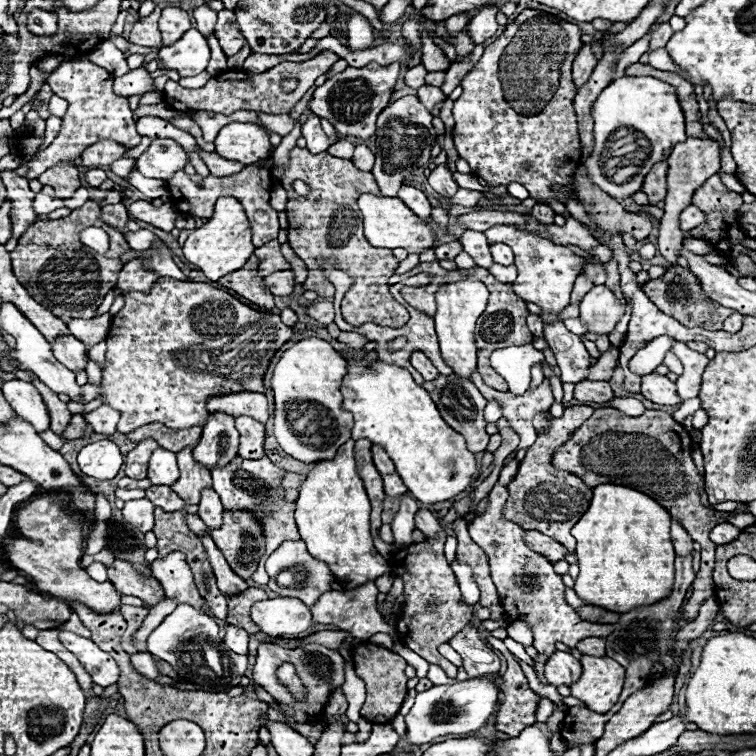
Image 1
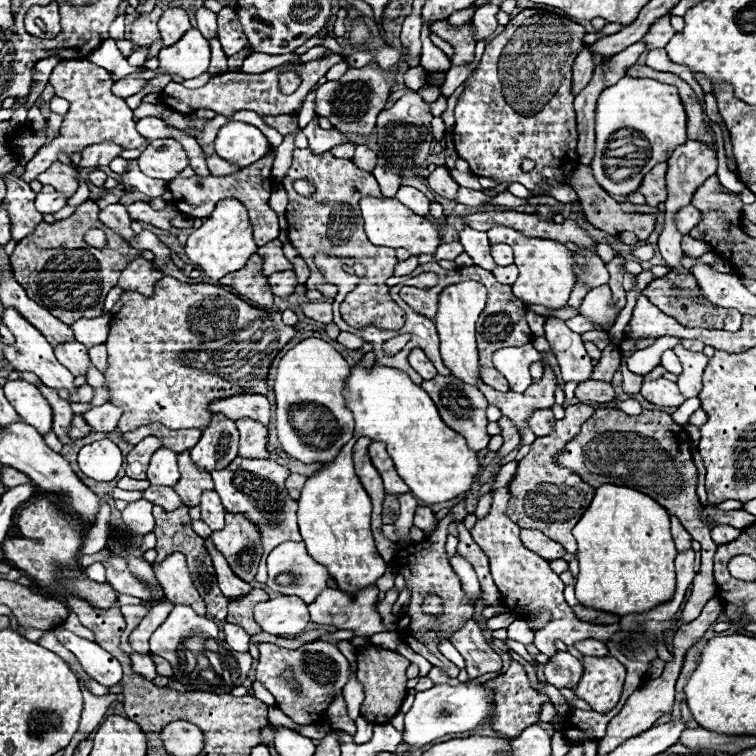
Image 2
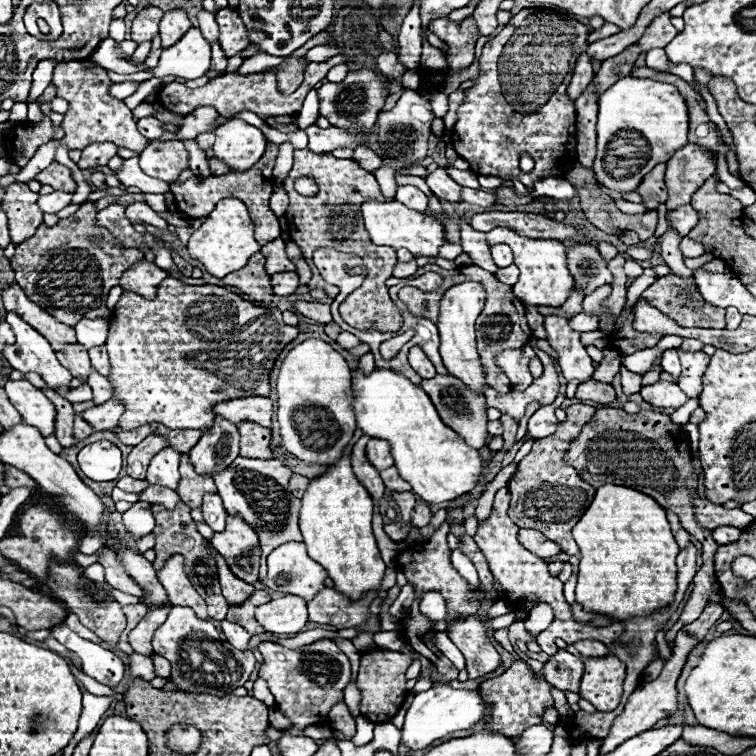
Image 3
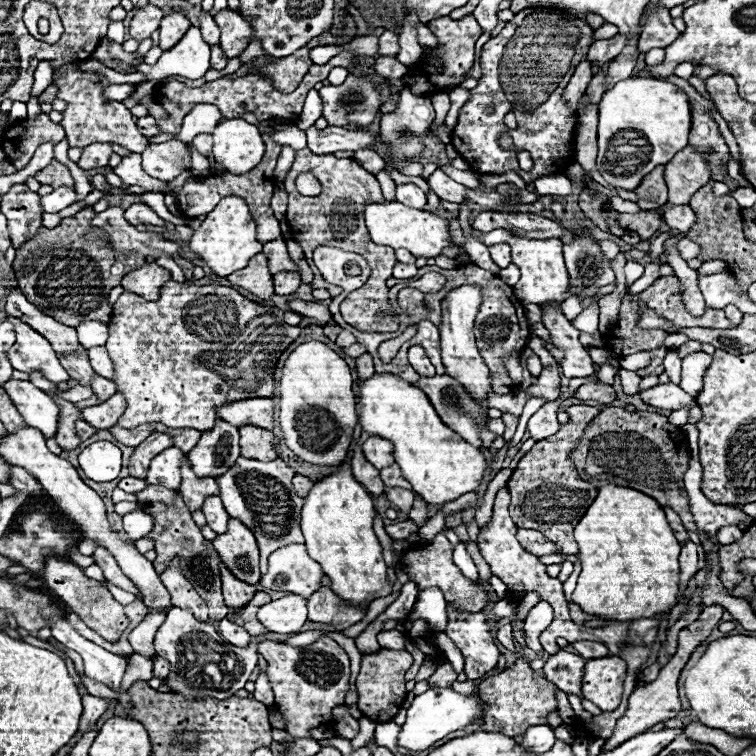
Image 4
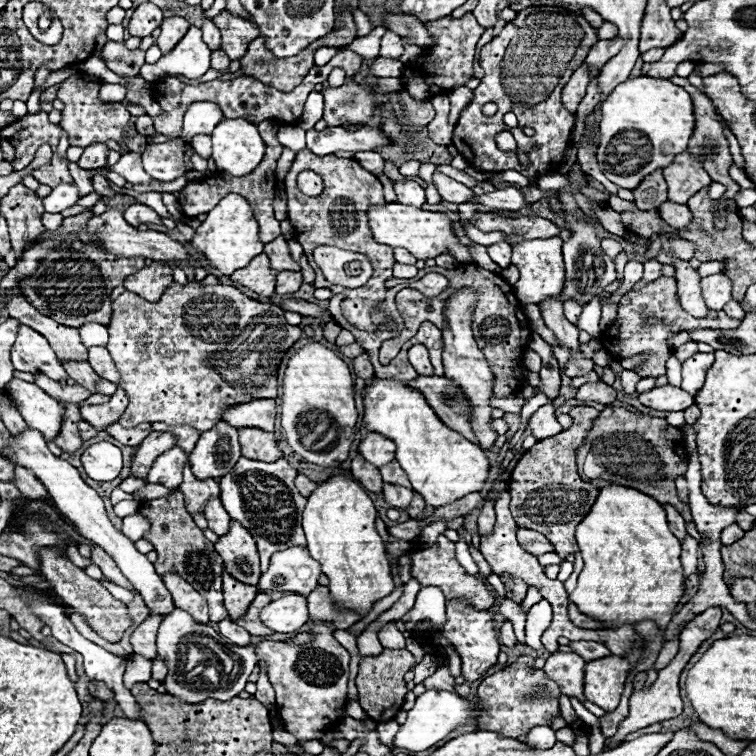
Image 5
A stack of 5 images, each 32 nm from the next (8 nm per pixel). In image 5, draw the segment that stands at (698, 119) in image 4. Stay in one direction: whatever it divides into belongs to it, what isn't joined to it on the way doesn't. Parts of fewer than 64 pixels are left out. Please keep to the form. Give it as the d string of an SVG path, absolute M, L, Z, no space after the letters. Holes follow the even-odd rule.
M672 76L670 80L672 80L676 86L682 86L682 88L692 96L692 102L694 102L694 134L692 134L690 144L688 144L690 152L696 154L696 156L702 160L702 164L704 164L704 168L708 170L712 182L720 182L720 184L726 186L724 198L732 198L732 200L734 200L734 196L736 196L736 192L740 190L740 186L738 186L738 184L730 178L730 174L728 174L728 168L730 168L730 164L732 164L732 156L730 156L728 140L724 138L722 126L720 126L720 122L716 120L716 110L714 110L714 106L712 106L712 100L706 98L702 92L698 92L686 78Z

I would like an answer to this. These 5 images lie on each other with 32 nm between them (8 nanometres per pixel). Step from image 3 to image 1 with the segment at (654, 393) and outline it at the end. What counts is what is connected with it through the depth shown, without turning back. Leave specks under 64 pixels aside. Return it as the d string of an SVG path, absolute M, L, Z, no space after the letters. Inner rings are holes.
M654 372L644 374L642 376L642 394L656 404L664 404L664 406L680 404L680 398L676 396L676 384L662 374L654 374Z

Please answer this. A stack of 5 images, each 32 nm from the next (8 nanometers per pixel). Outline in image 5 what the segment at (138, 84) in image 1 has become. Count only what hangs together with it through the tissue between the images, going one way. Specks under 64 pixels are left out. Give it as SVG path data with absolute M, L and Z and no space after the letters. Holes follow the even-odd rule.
M104 84L100 90L100 98L104 102L122 102L126 98L128 88L122 84Z

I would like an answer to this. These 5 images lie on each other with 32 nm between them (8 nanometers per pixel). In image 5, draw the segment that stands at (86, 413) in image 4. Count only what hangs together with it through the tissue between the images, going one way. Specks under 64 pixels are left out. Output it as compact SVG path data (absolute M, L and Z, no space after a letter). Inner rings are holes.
M120 387L117 389L116 394L110 396L110 402L106 404L96 404L96 406L82 406L80 412L82 412L82 418L92 424L96 430L102 430L106 428L108 424L114 424L118 422L118 418L124 414L126 410L126 404L128 404L128 398L124 394L124 390Z

